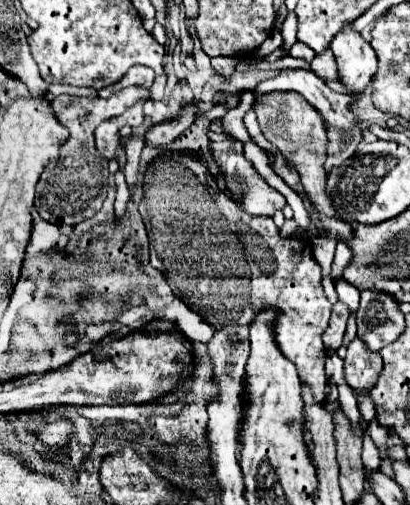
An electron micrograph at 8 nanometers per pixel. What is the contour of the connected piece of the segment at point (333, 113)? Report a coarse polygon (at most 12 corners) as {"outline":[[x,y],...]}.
{"outline":[[283,68],[260,93],[295,90],[327,120],[327,162],[349,160],[361,140],[353,96],[307,68]]}

